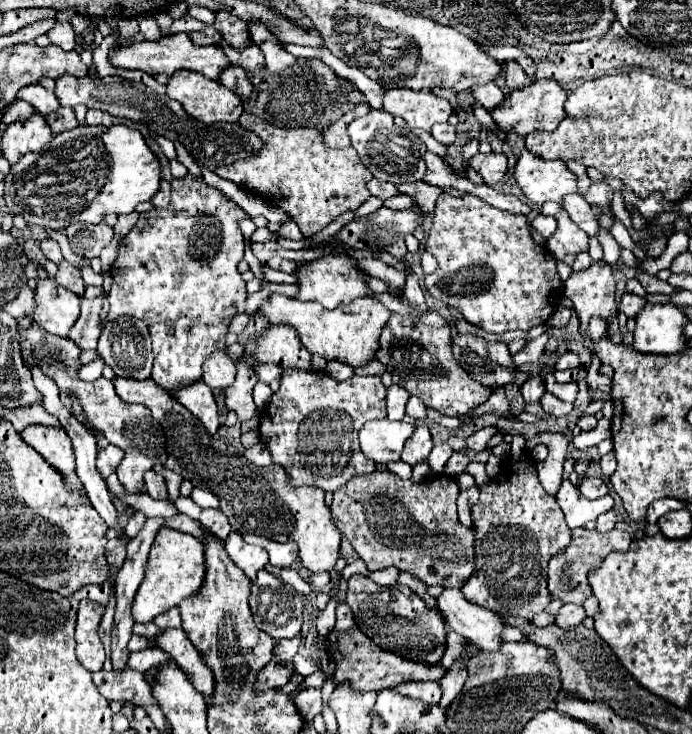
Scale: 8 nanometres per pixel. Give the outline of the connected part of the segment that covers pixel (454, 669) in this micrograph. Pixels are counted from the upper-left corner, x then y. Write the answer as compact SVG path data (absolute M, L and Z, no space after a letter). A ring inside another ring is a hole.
M451 666L449 668L445 678L439 682L441 690L443 690L443 698L439 702L441 708L447 708L451 704L451 700L459 694L465 680L467 680L467 666Z

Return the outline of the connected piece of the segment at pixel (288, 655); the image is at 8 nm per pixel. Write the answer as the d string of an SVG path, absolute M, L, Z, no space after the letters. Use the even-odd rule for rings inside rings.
M298 634L291 640L281 639L276 641L275 656L282 661L291 662L298 652L301 640L301 634Z

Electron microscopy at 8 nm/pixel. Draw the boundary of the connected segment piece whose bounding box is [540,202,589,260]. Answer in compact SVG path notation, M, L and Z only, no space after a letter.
M546 202L540 212L559 222L559 230L555 230L555 234L547 240L549 252L557 260L563 260L567 254L576 255L581 252L588 252L588 235L569 218L569 214L567 214L567 210L563 210L563 206L554 202Z

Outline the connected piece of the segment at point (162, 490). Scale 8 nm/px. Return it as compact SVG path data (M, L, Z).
M149 470L145 474L145 490L149 492L151 498L159 498L159 500L165 500L167 498L167 482L155 470Z

